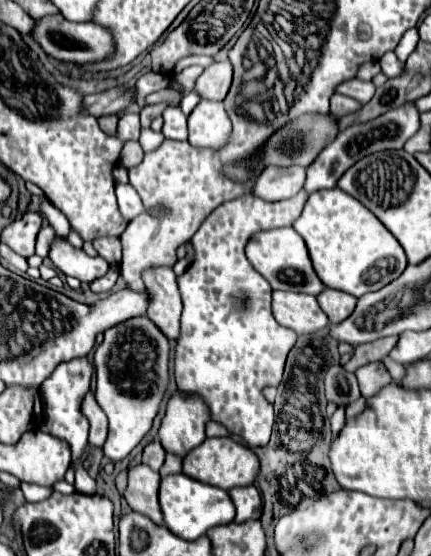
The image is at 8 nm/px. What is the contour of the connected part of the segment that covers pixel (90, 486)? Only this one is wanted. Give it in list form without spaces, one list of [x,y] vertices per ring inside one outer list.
[[[77,462],[77,468],[75,468],[75,490],[81,494],[95,494],[97,492],[95,480],[85,472],[81,462]]]

